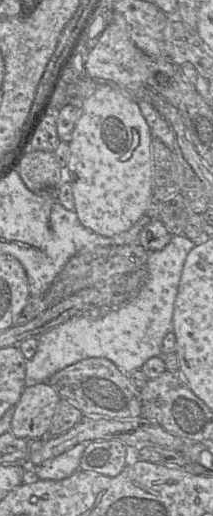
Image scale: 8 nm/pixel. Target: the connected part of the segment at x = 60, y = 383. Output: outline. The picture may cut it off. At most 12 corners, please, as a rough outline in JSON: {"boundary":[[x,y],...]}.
{"boundary":[[106,358],[46,382],[86,416],[141,416],[140,391]]}

